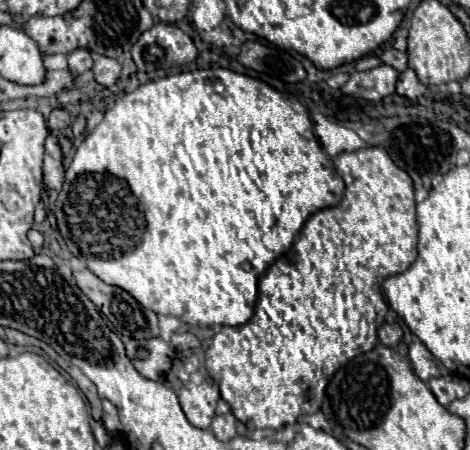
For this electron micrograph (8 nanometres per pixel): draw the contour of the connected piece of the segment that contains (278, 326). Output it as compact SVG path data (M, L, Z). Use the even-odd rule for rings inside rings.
M382 146L342 152L334 158L334 168L346 182L342 202L318 210L304 222L290 250L260 276L254 316L242 326L224 326L206 350L206 368L218 382L220 396L232 406L232 414L250 430L296 424L300 414L320 410L332 374L356 354L372 350L378 342L377 330L385 322L389 309L380 284L384 278L408 270L418 256L414 184L392 162L388 152Z

